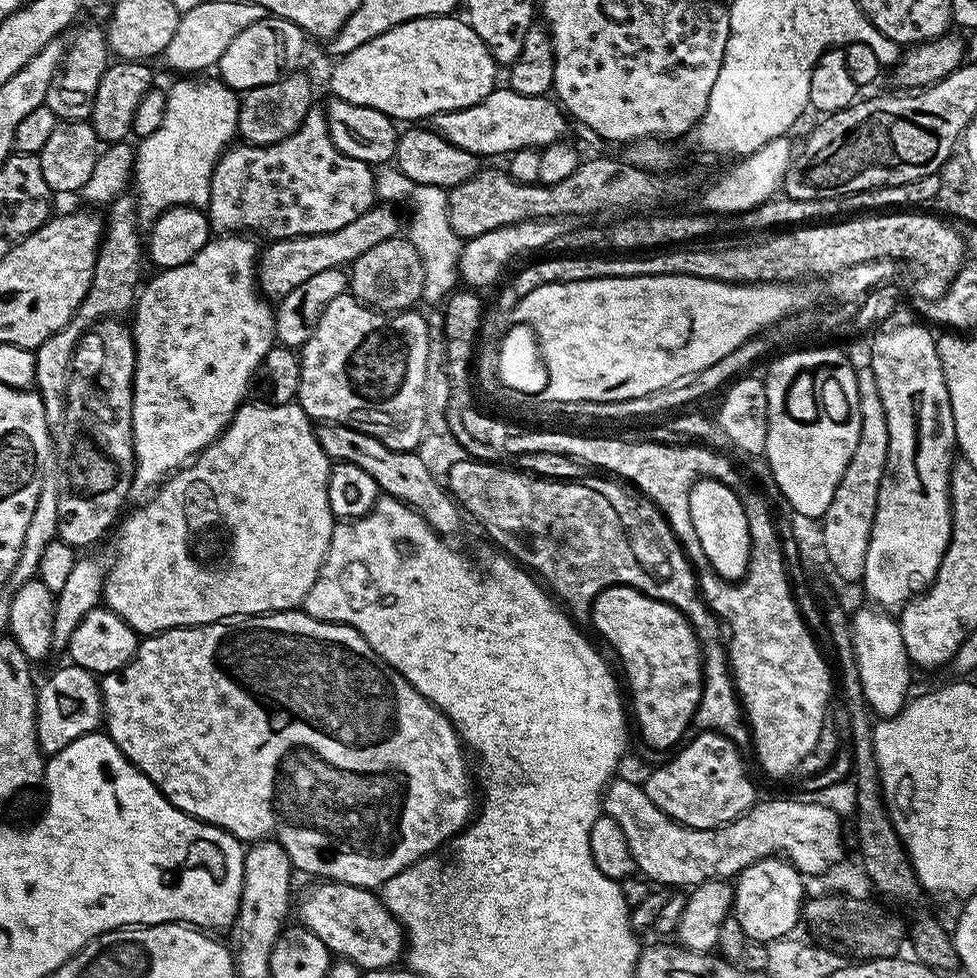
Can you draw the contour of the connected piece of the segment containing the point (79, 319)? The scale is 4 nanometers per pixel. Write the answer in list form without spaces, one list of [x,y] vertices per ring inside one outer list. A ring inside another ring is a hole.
[[[121,194],[107,205],[104,238],[100,242],[100,253],[94,262],[94,274],[90,278],[90,290],[86,290],[86,298],[78,306],[72,321],[62,330],[50,334],[46,342],[42,342],[34,350],[36,353],[35,391],[39,392],[44,403],[44,418],[49,425],[56,426],[64,419],[64,402],[68,394],[70,373],[72,371],[72,355],[77,342],[84,333],[101,320],[119,317],[133,307],[141,287],[140,256],[142,260],[142,224],[137,219],[137,198],[132,194]]]

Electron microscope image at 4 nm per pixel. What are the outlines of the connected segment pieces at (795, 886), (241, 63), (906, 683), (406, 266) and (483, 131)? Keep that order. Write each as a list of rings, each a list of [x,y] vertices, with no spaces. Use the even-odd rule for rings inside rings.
[[[783,858],[755,860],[735,877],[732,893],[731,915],[742,926],[745,937],[768,945],[772,940],[791,937],[796,931],[796,923],[801,923],[802,909],[806,903],[804,896],[805,877],[798,869]]]
[[[268,16],[254,22],[254,26],[246,26],[226,46],[226,54],[222,54],[218,65],[219,79],[237,93],[243,94],[250,88],[266,86],[270,82],[278,82],[278,78],[297,71],[300,55],[304,52],[306,33],[294,22],[279,20],[277,16]]]
[[[875,606],[867,607],[858,609],[856,613],[853,611],[850,616],[852,652],[856,656],[864,702],[877,717],[897,716],[910,699],[908,687],[912,684],[913,669],[902,642],[899,623],[893,617],[891,620],[887,611]]]
[[[408,238],[378,242],[350,266],[350,292],[377,312],[407,312],[423,294],[423,263]]]
[[[507,86],[497,87],[474,106],[457,112],[443,112],[434,118],[435,131],[459,148],[473,152],[477,158],[500,155],[503,157],[523,148],[543,149],[565,139],[567,123],[569,124],[566,113],[555,99],[518,94]]]

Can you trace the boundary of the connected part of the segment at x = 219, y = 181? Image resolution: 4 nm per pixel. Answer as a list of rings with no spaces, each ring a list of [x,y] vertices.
[[[313,110],[306,114],[302,124],[292,134],[282,138],[282,142],[270,146],[236,142],[225,147],[210,178],[206,215],[211,231],[216,234],[248,233],[257,237],[268,236],[269,241],[285,240],[342,230],[342,226],[354,222],[354,218],[373,207],[377,200],[373,165],[342,154],[330,138],[327,115],[323,111]]]

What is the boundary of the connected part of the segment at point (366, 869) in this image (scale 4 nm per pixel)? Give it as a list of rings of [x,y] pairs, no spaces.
[[[289,610],[289,611],[286,611],[286,612],[270,612],[270,613],[267,613],[267,614],[265,614],[265,615],[262,615],[262,616],[245,616],[245,617],[243,617],[243,618],[240,618],[240,619],[237,619],[237,620],[236,620],[236,621],[235,621],[235,622],[221,622],[221,623],[218,623],[218,624],[197,624],[197,625],[195,625],[195,626],[193,626],[193,627],[191,627],[191,628],[171,628],[171,629],[170,629],[170,630],[166,630],[166,631],[165,631],[165,632],[157,632],[157,633],[156,633],[156,635],[154,635],[154,636],[146,636],[146,637],[143,637],[143,639],[141,639],[141,640],[140,640],[140,641],[139,641],[139,643],[137,643],[137,646],[136,646],[136,656],[135,656],[135,658],[134,658],[134,659],[132,659],[132,660],[131,660],[131,662],[129,662],[129,663],[128,663],[128,664],[127,664],[127,665],[126,665],[126,667],[124,667],[124,668],[120,668],[120,669],[118,669],[118,671],[116,671],[116,672],[105,672],[105,673],[103,673],[103,675],[101,675],[101,676],[100,676],[100,677],[99,677],[99,682],[100,682],[100,697],[101,697],[101,698],[102,698],[102,699],[104,699],[104,719],[103,719],[103,721],[102,721],[102,728],[103,728],[103,731],[104,731],[104,732],[105,732],[105,733],[106,733],[106,735],[107,735],[107,736],[109,736],[109,738],[111,738],[111,740],[112,740],[112,741],[113,741],[113,742],[114,742],[114,746],[118,746],[118,750],[122,750],[122,754],[123,754],[123,755],[124,755],[124,756],[125,756],[125,758],[126,758],[126,759],[128,759],[128,760],[129,760],[129,762],[130,762],[130,763],[131,763],[131,764],[133,764],[133,765],[134,765],[134,767],[135,767],[135,768],[136,768],[136,769],[137,769],[137,770],[138,770],[138,771],[139,771],[139,772],[141,772],[141,773],[142,773],[142,774],[146,774],[146,778],[150,778],[150,782],[154,782],[154,786],[155,786],[155,787],[156,787],[156,788],[157,788],[157,790],[159,790],[159,792],[161,792],[161,794],[163,794],[163,795],[164,795],[164,797],[165,797],[165,798],[166,798],[166,799],[167,799],[167,800],[168,800],[168,801],[169,801],[169,802],[171,802],[171,803],[172,803],[172,805],[173,805],[173,806],[175,806],[175,807],[176,807],[176,808],[177,808],[177,809],[178,809],[178,810],[182,810],[182,811],[183,811],[183,812],[185,812],[185,813],[186,813],[186,814],[187,814],[187,816],[193,816],[193,817],[194,817],[194,818],[198,818],[198,819],[199,819],[199,820],[201,820],[201,821],[202,821],[202,822],[206,822],[206,823],[207,823],[207,824],[213,824],[213,825],[214,825],[214,826],[218,826],[218,827],[219,827],[219,828],[221,828],[221,829],[222,829],[222,830],[226,830],[226,831],[227,831],[227,832],[229,832],[229,834],[231,834],[231,836],[236,836],[236,837],[238,837],[238,838],[239,838],[239,839],[240,839],[240,840],[241,840],[241,841],[242,841],[242,842],[251,842],[251,841],[254,841],[254,840],[266,840],[266,839],[269,839],[269,838],[271,838],[271,839],[273,839],[273,840],[276,840],[276,841],[277,841],[277,842],[279,842],[279,843],[280,843],[280,845],[281,845],[281,846],[282,846],[282,850],[286,850],[286,854],[287,854],[287,855],[288,855],[288,857],[289,857],[289,858],[290,858],[290,862],[291,862],[291,863],[292,863],[292,867],[293,867],[293,869],[295,869],[295,871],[296,871],[296,872],[297,872],[297,873],[300,873],[300,872],[309,872],[309,874],[310,874],[310,875],[312,875],[312,876],[320,876],[320,877],[316,877],[316,878],[323,878],[323,879],[324,879],[324,880],[325,880],[325,881],[328,881],[328,882],[335,882],[335,883],[337,883],[337,884],[349,884],[349,885],[350,885],[350,886],[358,886],[358,887],[359,887],[359,888],[370,888],[370,889],[373,889],[373,890],[376,890],[376,889],[379,889],[379,887],[380,887],[380,885],[382,885],[382,884],[384,884],[384,883],[386,883],[386,881],[388,881],[388,880],[389,880],[389,879],[390,879],[390,878],[394,878],[394,877],[395,877],[395,876],[396,876],[396,875],[397,875],[397,874],[399,874],[399,872],[401,872],[401,871],[402,871],[402,870],[406,870],[406,869],[407,869],[407,868],[409,868],[409,867],[410,867],[410,866],[411,866],[411,864],[414,864],[414,863],[416,863],[416,861],[417,861],[417,860],[419,860],[419,859],[421,859],[421,858],[423,858],[423,857],[425,857],[425,856],[430,856],[430,855],[433,855],[433,853],[435,853],[435,852],[436,852],[436,851],[437,851],[437,850],[440,850],[440,849],[436,849],[436,848],[440,848],[440,847],[442,847],[442,846],[443,846],[443,844],[444,844],[444,847],[445,847],[445,845],[447,845],[447,844],[448,844],[448,843],[449,843],[449,841],[451,841],[451,839],[452,839],[452,837],[453,837],[453,836],[455,836],[455,835],[456,835],[456,833],[457,833],[457,832],[463,832],[463,831],[464,831],[464,829],[465,829],[465,828],[467,828],[467,827],[468,827],[468,825],[469,825],[469,823],[470,823],[470,821],[471,821],[471,820],[472,820],[472,819],[473,819],[473,816],[474,816],[474,800],[473,800],[473,804],[472,804],[472,788],[473,788],[473,792],[474,792],[474,776],[473,776],[473,773],[472,773],[472,772],[471,772],[471,771],[470,771],[470,764],[469,764],[469,768],[468,768],[468,760],[469,760],[469,757],[468,757],[468,756],[467,756],[467,755],[466,755],[466,749],[465,749],[465,747],[464,747],[464,745],[463,745],[463,743],[462,743],[462,741],[461,741],[461,739],[460,739],[460,735],[459,735],[459,734],[458,734],[458,733],[457,733],[457,732],[456,732],[456,728],[455,728],[455,727],[454,727],[454,726],[453,726],[453,725],[452,725],[452,723],[450,723],[450,722],[449,722],[449,721],[448,721],[448,720],[447,720],[447,718],[445,718],[445,717],[444,717],[444,716],[443,716],[443,714],[442,714],[442,713],[440,713],[440,711],[438,711],[438,709],[436,709],[436,708],[435,708],[435,707],[434,707],[434,706],[433,706],[433,704],[431,704],[431,703],[430,703],[430,702],[429,702],[429,701],[428,701],[428,699],[426,699],[426,698],[425,698],[425,697],[424,697],[424,696],[423,696],[423,695],[422,695],[422,694],[418,694],[418,690],[414,690],[414,686],[410,686],[410,682],[406,682],[406,678],[405,678],[405,677],[404,677],[404,675],[402,675],[402,674],[401,674],[401,673],[400,673],[400,672],[396,672],[396,671],[395,671],[395,670],[394,670],[394,669],[393,669],[393,668],[391,668],[391,667],[390,667],[390,666],[389,666],[389,664],[388,664],[388,663],[386,663],[386,662],[385,662],[385,661],[384,661],[384,660],[383,660],[383,658],[381,658],[381,657],[380,657],[380,655],[378,655],[378,654],[377,654],[377,652],[375,652],[375,650],[373,650],[373,648],[372,648],[372,647],[371,647],[371,646],[370,646],[370,642],[366,642],[366,638],[362,638],[362,634],[358,634],[358,630],[354,630],[354,629],[353,629],[353,628],[352,628],[352,627],[350,627],[350,625],[349,625],[349,624],[330,624],[330,623],[328,623],[328,621],[327,621],[327,620],[316,620],[316,619],[314,619],[314,618],[313,618],[313,616],[310,616],[310,615],[308,615],[308,613],[307,613],[307,612],[305,612],[305,611],[303,611],[303,610]]]

